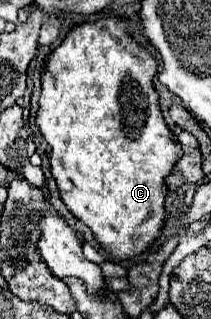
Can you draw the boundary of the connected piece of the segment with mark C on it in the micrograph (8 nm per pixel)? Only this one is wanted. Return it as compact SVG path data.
M106 17L106 19L96 19L96 21L84 21L80 25L74 25L64 41L50 53L48 61L46 61L46 69L42 71L42 93L40 93L40 101L38 101L38 115L36 115L36 125L42 133L42 137L46 139L46 143L52 147L52 155L50 155L50 171L58 183L60 189L60 197L64 201L64 205L68 207L68 211L78 217L86 227L92 229L96 241L114 257L118 259L128 259L134 257L138 253L142 253L150 243L154 243L154 239L158 237L164 221L166 221L166 211L164 211L164 197L168 193L168 189L164 187L164 177L172 171L174 163L182 157L182 147L180 143L174 139L174 135L170 137L170 129L162 117L160 105L158 105L158 93L154 89L154 75L158 71L158 63L152 57L150 51L146 51L128 31L128 19L124 17Z

